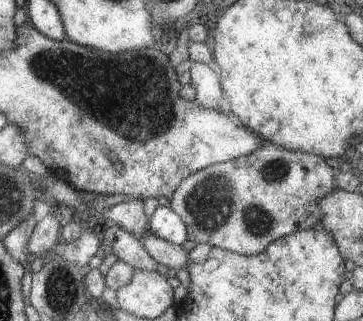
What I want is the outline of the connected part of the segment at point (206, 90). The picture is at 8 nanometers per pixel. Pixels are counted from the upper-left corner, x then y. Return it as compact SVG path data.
M215 62L193 63L189 67L190 84L195 89L194 100L204 109L219 109L221 68Z

